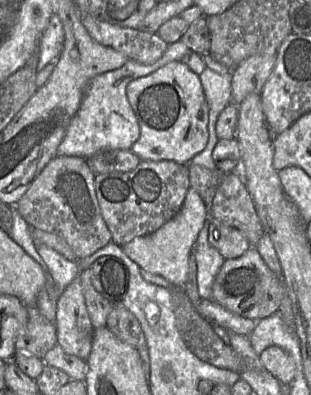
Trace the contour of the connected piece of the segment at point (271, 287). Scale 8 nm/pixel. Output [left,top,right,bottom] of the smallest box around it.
[212,246,283,320]

